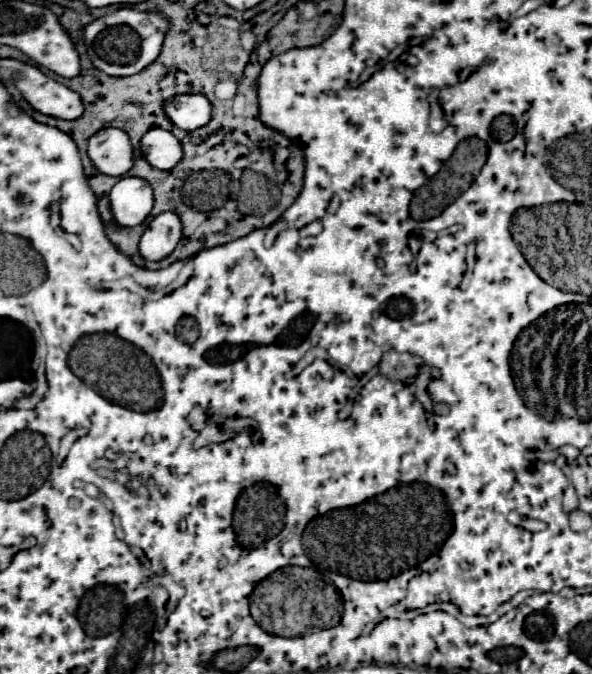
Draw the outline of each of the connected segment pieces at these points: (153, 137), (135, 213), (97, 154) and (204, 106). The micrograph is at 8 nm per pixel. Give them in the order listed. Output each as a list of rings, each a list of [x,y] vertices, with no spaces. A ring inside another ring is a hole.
[[[152,128],[144,134],[142,152],[150,166],[158,170],[160,166],[176,166],[184,156],[180,140],[164,128]]]
[[[124,176],[110,192],[110,206],[120,226],[138,226],[152,212],[152,186],[144,178]]]
[[[102,128],[88,142],[88,156],[94,166],[108,176],[122,176],[134,164],[130,136],[120,128]]]
[[[184,94],[166,102],[166,114],[178,128],[192,132],[212,120],[212,104],[202,94]]]

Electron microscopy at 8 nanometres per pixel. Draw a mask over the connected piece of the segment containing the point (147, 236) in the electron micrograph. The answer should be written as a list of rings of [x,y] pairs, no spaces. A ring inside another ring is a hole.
[[[162,212],[146,228],[140,240],[140,254],[146,260],[154,262],[162,260],[176,248],[180,236],[182,236],[180,216],[176,216],[176,212]]]

